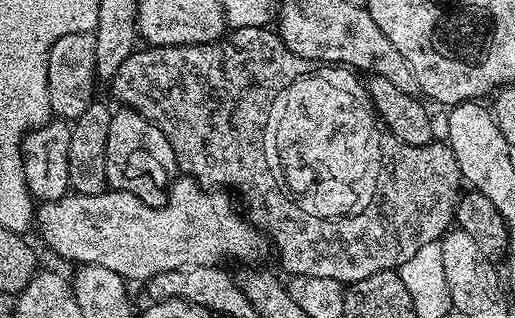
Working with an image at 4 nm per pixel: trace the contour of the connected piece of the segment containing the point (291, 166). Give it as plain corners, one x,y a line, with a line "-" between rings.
253,26
252,28
231,29
229,33
217,42
200,44
199,46
146,46
135,49
133,54
120,64
120,68
109,79
108,86
114,93
114,98
123,107
142,114
164,136
168,136
168,144
172,144
172,152
176,156
178,170
185,177
194,179
200,186
207,188
230,188
235,186
244,197
250,198
254,194
254,170
258,170
258,178
264,185
270,186
275,182
286,189
286,202
282,198
270,198
266,206
254,206
248,213
249,221
278,249
278,262
287,270
290,276
324,276
343,284
359,282
364,276
372,276
381,270
398,270
424,244
438,242
454,222
454,209
458,207
460,197
460,177
456,156
445,141
435,140
423,146
404,144
399,138
383,127
374,104
365,85
358,83
359,75
353,69
345,66
324,64
312,68
309,74
298,74
300,60
291,54
282,39
273,29

